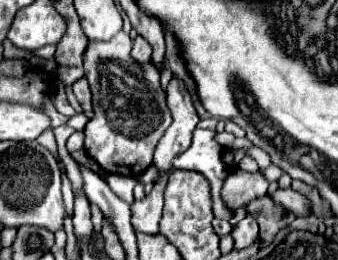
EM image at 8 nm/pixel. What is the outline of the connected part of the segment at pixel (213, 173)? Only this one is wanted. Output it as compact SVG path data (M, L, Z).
M196 128L192 134L192 146L180 154L180 158L176 158L174 168L200 172L210 182L214 218L232 218L232 214L224 210L224 202L220 202L220 182L224 182L230 168L222 160L222 146L214 140L212 130Z

